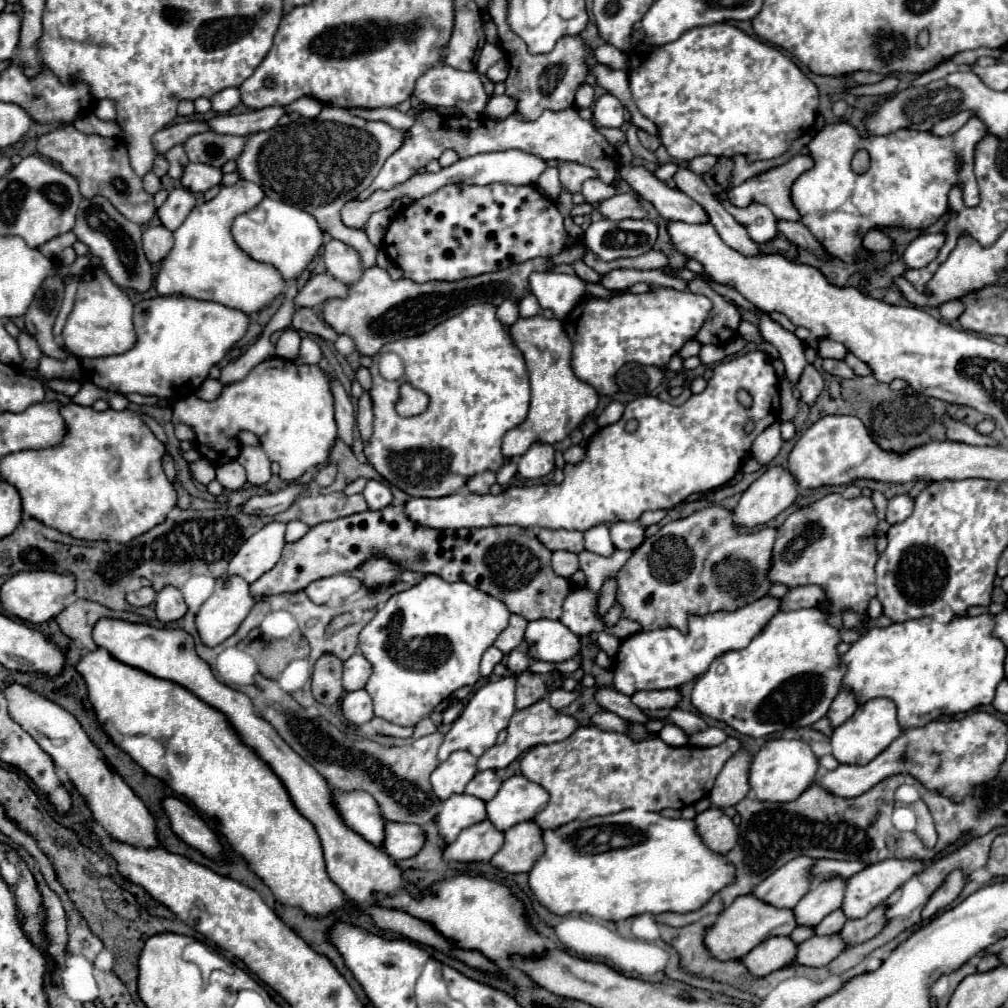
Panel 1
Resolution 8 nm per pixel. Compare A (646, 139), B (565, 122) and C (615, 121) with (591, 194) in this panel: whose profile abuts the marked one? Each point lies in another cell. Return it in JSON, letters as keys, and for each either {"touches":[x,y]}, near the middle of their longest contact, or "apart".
{"A":"apart","B":{"touches":[603,181]},"C":"apart"}

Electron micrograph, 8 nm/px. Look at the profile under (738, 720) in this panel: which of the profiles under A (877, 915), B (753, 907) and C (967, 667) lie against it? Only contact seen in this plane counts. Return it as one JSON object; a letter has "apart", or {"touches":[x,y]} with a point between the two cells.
{"A":"apart","B":"apart","C":{"touches":[844,672]}}

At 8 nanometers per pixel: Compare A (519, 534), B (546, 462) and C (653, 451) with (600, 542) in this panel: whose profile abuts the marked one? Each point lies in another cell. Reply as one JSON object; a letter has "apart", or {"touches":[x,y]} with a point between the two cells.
{"A":"apart","B":"apart","C":{"touches":[595,525]}}

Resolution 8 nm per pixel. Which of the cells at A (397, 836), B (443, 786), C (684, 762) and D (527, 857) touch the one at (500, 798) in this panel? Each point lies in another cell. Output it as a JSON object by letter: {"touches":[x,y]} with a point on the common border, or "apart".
{"A":"apart","B":"apart","C":{"touches":[538,785]},"D":{"touches":[517,823]}}

